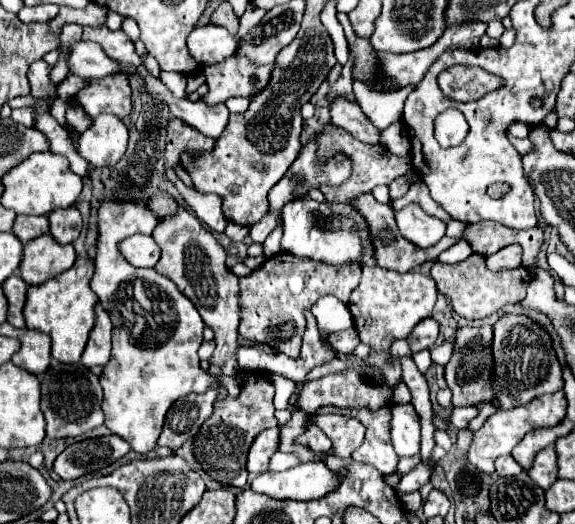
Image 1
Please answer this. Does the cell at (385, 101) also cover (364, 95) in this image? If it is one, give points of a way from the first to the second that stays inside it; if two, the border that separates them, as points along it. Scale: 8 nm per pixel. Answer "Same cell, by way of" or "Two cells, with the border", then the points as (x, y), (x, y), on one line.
Same cell, by way of (375, 100)

